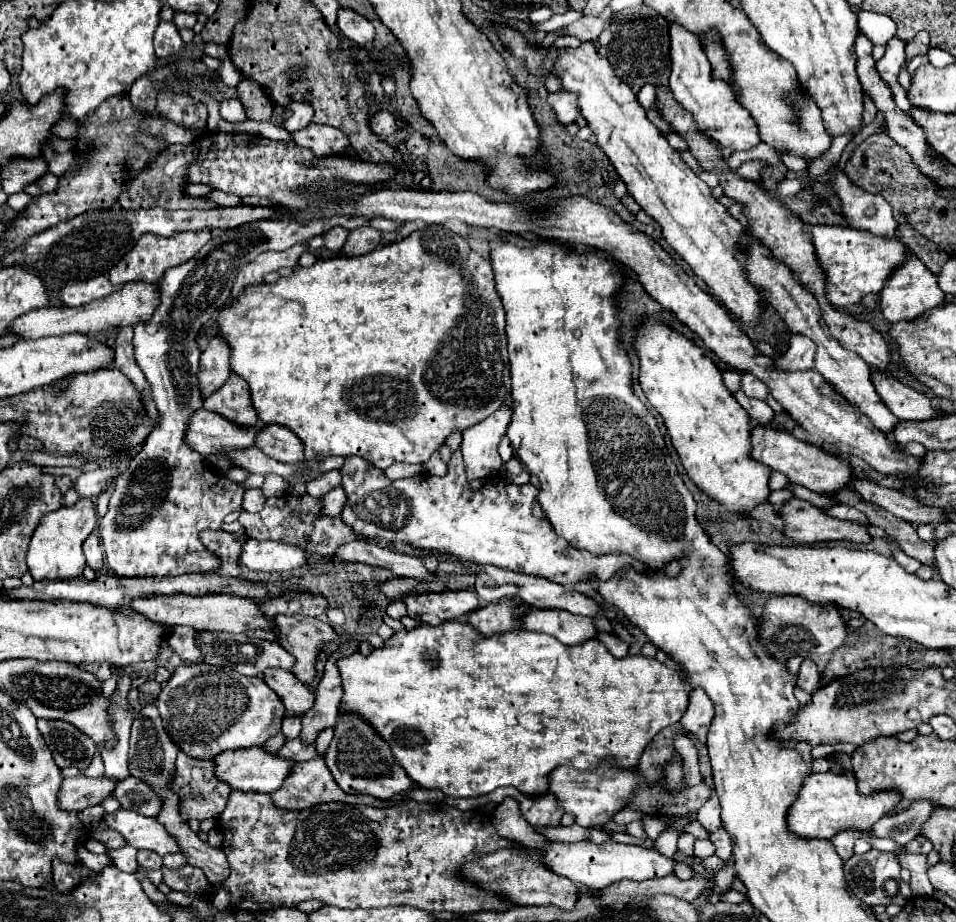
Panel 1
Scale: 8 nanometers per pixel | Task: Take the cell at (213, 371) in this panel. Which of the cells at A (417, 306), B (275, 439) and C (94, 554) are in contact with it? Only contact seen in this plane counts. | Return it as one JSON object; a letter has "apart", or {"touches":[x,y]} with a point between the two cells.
{"A":{"touches":[229,348]},"B":"apart","C":"apart"}

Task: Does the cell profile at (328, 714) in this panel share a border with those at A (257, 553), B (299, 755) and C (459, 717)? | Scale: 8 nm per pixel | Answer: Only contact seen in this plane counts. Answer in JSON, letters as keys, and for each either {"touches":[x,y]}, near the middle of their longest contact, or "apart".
{"A":"apart","B":{"touches":[306,741]},"C":{"touches":[341,677]}}

